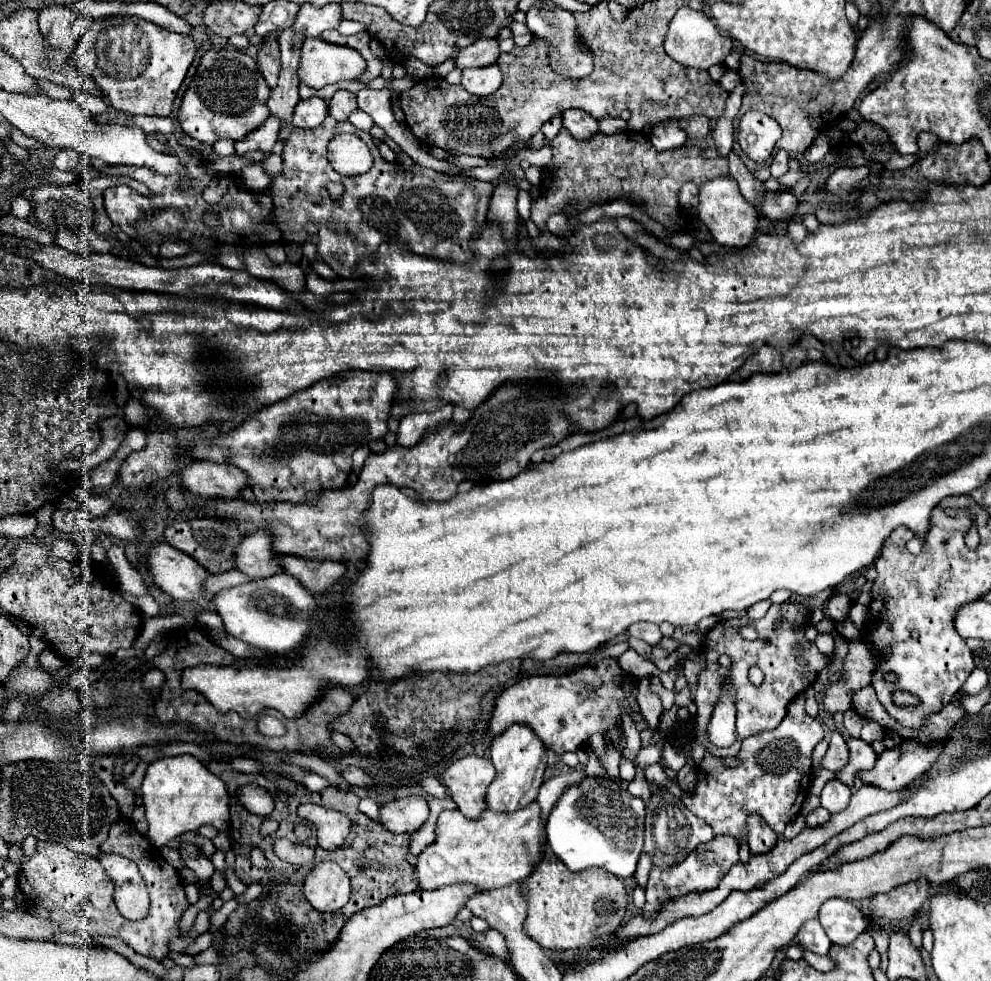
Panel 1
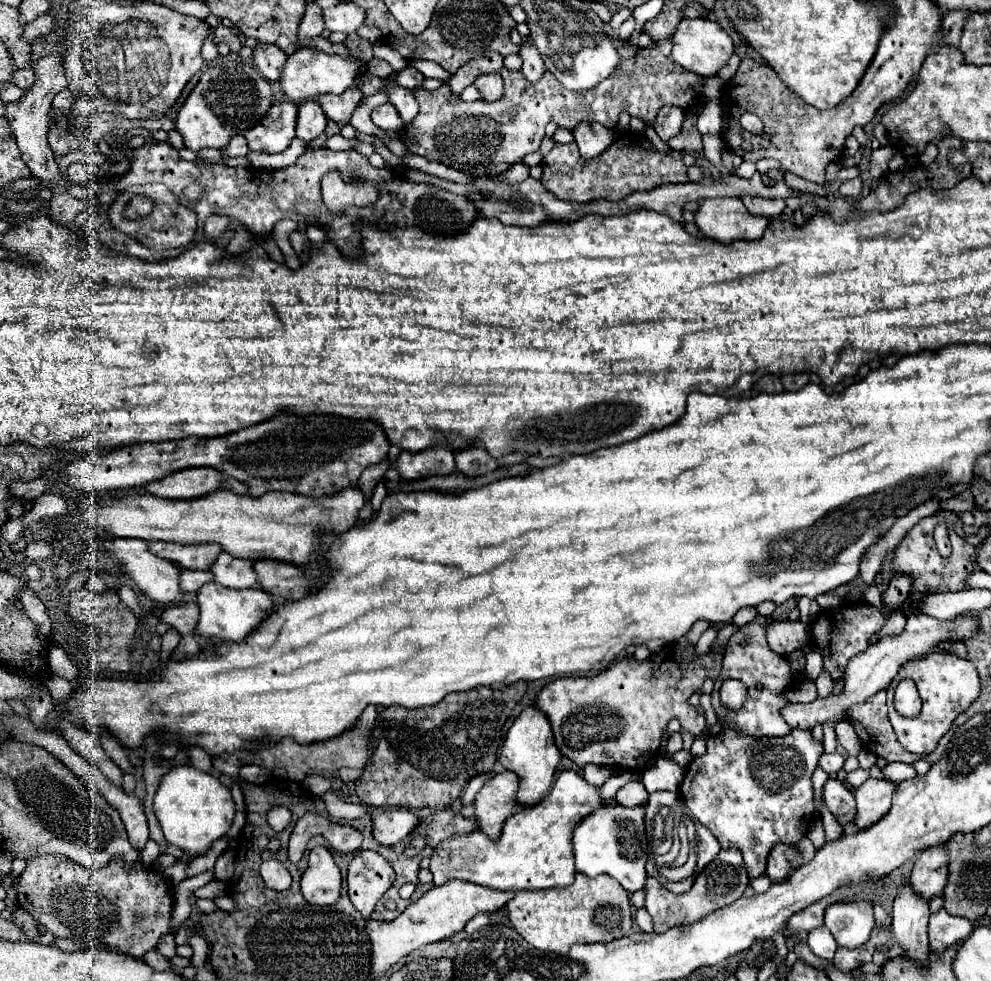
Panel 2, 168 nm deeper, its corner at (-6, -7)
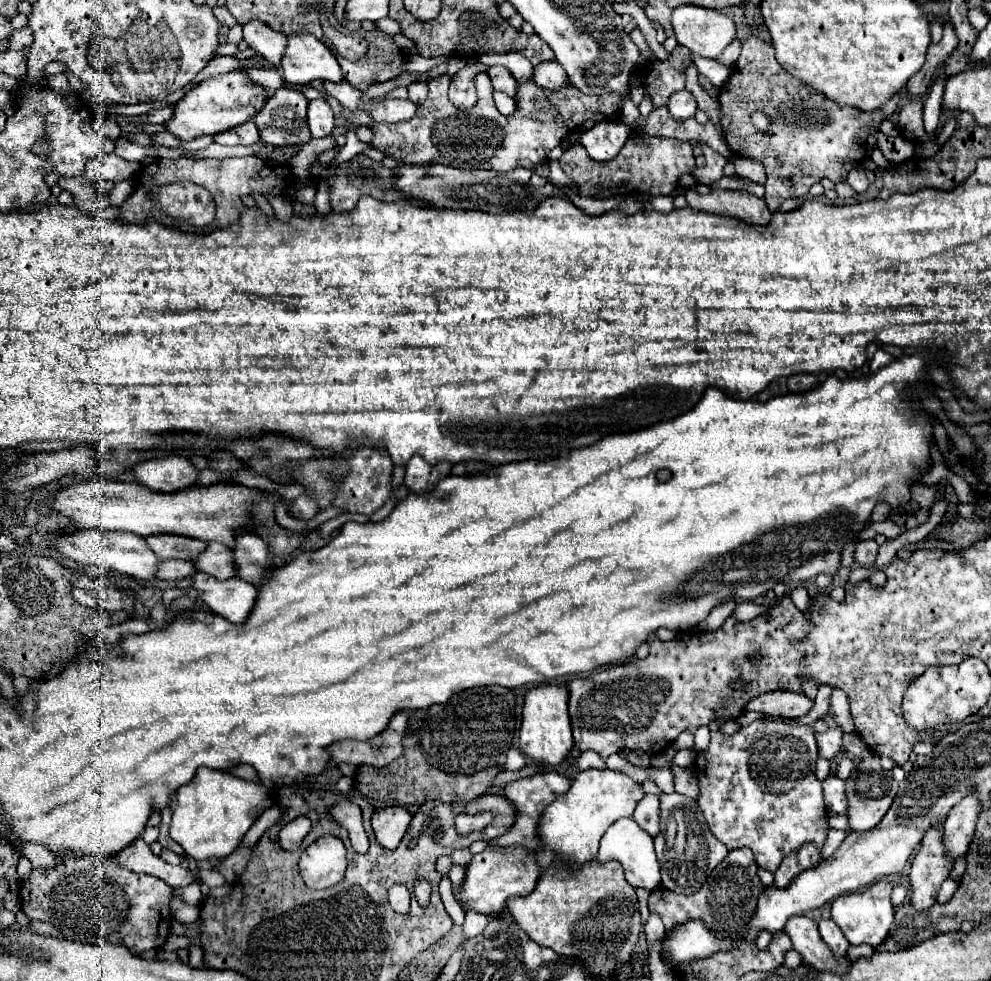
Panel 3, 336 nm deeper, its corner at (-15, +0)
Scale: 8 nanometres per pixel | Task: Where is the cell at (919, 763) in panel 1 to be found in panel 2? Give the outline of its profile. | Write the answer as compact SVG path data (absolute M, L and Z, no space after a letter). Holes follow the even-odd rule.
M869 778L859 788L855 788L853 796L857 802L857 814L855 814L855 826L859 830L869 828L877 820L881 820L887 810L891 808L891 796L895 792L895 784L889 780L875 780Z

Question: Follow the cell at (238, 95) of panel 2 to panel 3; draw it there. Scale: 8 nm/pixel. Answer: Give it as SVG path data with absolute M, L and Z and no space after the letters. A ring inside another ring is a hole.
M236 69L224 75L210 77L198 83L194 89L190 89L176 103L174 117L166 123L166 127L180 141L192 141L202 135L216 135L250 121L264 107L266 99L268 99L268 91L262 85L250 81L244 69Z

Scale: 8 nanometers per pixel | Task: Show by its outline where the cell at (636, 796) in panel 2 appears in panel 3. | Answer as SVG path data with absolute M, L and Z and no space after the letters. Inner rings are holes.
M644 795L640 805L634 809L634 821L652 837L658 833L660 823L658 823L658 811L660 811L660 799L658 795Z

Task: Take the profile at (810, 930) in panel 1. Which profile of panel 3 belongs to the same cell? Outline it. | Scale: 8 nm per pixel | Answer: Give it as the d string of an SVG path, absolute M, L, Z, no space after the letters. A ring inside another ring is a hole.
M822 919L818 923L818 931L822 935L822 939L828 943L828 947L836 953L836 955L844 955L848 949L848 939L844 937L842 929L832 921L832 919Z

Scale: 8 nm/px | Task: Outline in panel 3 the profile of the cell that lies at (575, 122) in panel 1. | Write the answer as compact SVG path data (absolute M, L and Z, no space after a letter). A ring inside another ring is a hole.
M602 121L596 123L592 129L584 131L572 143L584 145L594 161L610 161L618 155L628 137L630 137L630 127L624 125L622 121Z

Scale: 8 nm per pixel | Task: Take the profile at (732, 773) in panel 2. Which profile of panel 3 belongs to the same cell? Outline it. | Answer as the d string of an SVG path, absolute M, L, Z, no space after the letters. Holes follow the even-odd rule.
M758 719L750 725L740 727L734 735L712 731L710 745L706 751L698 753L694 771L700 785L698 805L714 837L728 849L750 847L758 867L772 873L778 869L784 855L798 849L800 845L812 841L822 847L828 831L828 821L822 783L816 777L816 759L816 731L810 725L798 725L790 729L790 725L782 721Z

